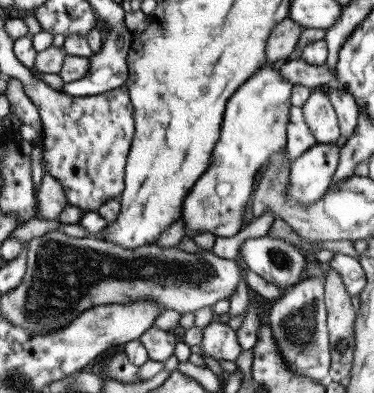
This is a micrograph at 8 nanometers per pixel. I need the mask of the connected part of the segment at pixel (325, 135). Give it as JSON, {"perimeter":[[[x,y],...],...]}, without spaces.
{"perimeter":[[[324,91],[312,92],[300,108],[316,144],[332,144],[338,139],[337,117]]]}

